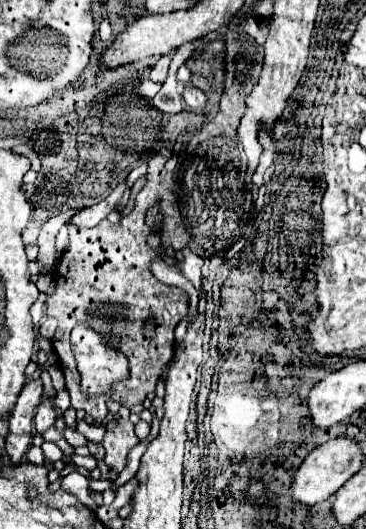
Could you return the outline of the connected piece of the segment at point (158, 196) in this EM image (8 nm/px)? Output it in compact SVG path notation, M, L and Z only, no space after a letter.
M167 148L151 156L145 172L147 182L137 194L135 208L117 224L103 220L95 228L69 226L71 244L55 268L55 292L47 298L47 316L57 318L59 326L51 344L65 374L65 388L71 394L71 406L83 408L91 416L97 416L97 410L81 392L81 376L69 346L71 330L77 324L89 324L97 330L97 334L113 342L113 348L117 348L129 360L129 390L135 390L133 384L137 384L137 404L141 404L141 398L145 398L141 384L161 378L161 368L167 364L167 360L171 360L175 344L173 330L179 322L179 316L189 310L187 294L181 288L161 284L149 270L151 260L161 258L159 252L147 246L147 236L155 232L153 228L145 226L145 210L149 206L159 202L165 212L163 228L159 230L163 250L167 246L183 250L189 242L189 234L185 232L181 214L177 210L175 176L173 172L165 170L165 162L169 158L171 150Z

